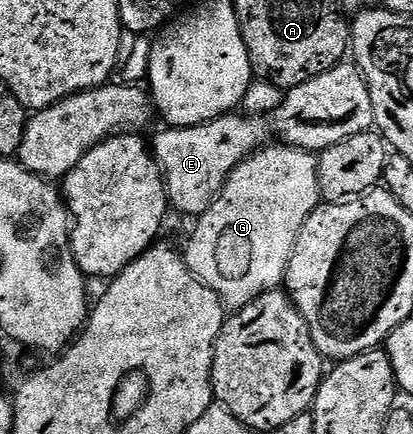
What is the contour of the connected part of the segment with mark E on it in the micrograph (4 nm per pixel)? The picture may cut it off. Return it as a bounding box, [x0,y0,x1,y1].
[152,63,375,219]

